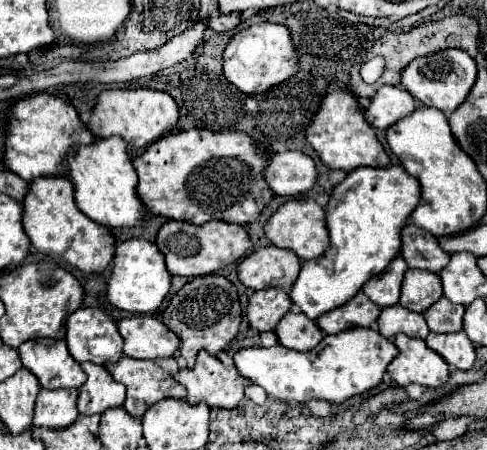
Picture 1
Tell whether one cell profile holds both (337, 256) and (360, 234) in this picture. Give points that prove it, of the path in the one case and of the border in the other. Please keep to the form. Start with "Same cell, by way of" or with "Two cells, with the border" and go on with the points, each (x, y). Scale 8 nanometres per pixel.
Same cell, by way of (355, 251)

